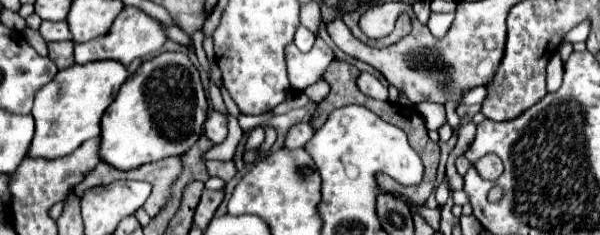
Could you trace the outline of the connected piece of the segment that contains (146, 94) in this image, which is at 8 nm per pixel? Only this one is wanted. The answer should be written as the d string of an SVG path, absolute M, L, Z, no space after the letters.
M160 53L148 61L144 61L134 75L128 77L124 87L120 89L118 97L114 99L112 107L102 117L102 143L100 143L100 157L102 161L110 163L116 169L136 169L144 163L160 161L172 155L186 153L200 137L202 123L206 121L208 99L200 79L200 71L188 59L186 53Z

